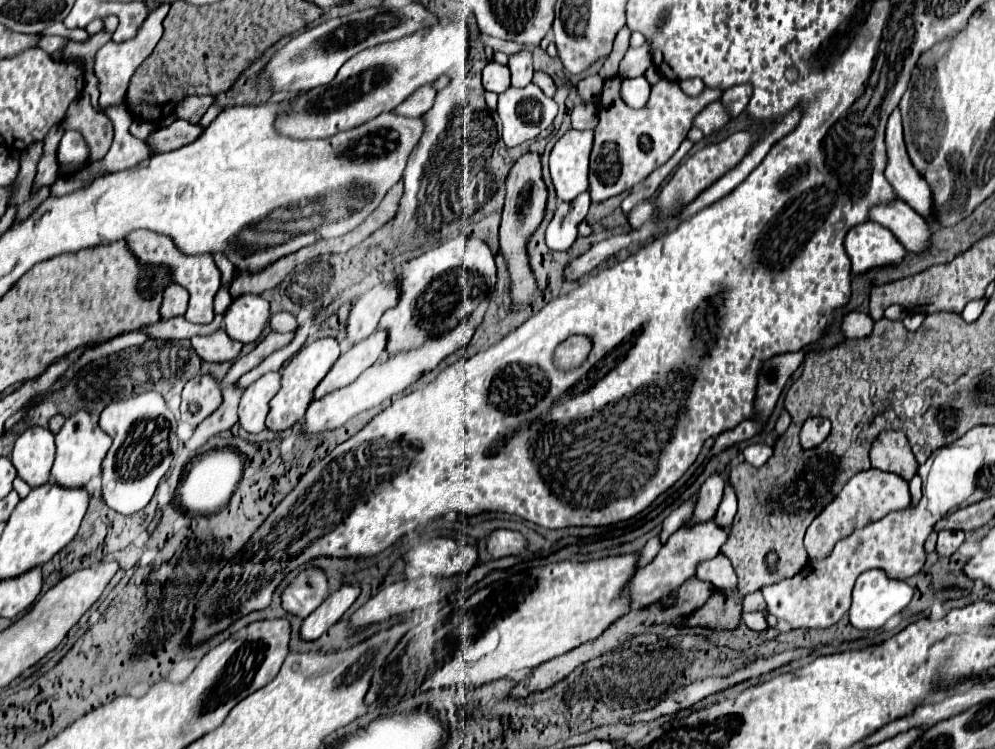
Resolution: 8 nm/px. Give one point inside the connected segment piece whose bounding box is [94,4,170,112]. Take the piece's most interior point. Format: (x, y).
(115, 63)

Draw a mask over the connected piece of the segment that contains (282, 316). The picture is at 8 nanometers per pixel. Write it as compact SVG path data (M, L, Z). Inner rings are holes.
M278 312L278 314L270 316L268 326L274 332L290 332L290 330L294 330L298 326L298 322L296 322L296 318L290 312Z

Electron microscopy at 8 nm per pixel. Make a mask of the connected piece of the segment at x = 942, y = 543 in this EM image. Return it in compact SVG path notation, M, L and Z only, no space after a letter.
M942 530L942 532L938 532L936 552L940 556L952 556L960 548L962 542L964 542L964 532L962 530Z

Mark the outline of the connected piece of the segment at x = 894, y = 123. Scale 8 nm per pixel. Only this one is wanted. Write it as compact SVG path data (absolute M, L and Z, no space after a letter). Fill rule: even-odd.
M896 108L890 114L888 126L886 126L886 152L888 152L888 162L886 162L886 178L892 184L894 192L898 198L902 198L904 202L908 202L918 214L922 214L924 218L930 216L932 206L930 206L930 190L926 186L926 182L922 180L922 176L914 170L908 154L906 154L906 146L904 146L904 138L902 138L902 116L900 116L900 108Z

